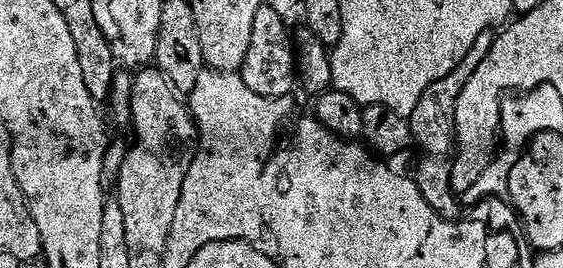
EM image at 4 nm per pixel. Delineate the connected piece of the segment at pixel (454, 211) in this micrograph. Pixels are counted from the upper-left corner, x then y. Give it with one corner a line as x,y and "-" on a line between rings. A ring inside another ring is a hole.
494,32
480,35
477,43
473,43
469,55
465,55
465,59
461,59
461,63
457,63
454,71
445,75
445,79
433,83
433,87
429,87
429,91
425,91
425,95
421,95
421,103
417,103
417,111
413,111
413,115
409,118
414,144
417,149
419,145
420,151
423,152
419,157
419,166
416,167
415,173
413,172
413,179
417,183
421,195
425,195
425,203
429,203
429,207
433,207
433,211
437,211
437,215
441,215
447,221
458,221
461,217
461,213
459,213
461,211
460,198
453,191
451,182
457,149
447,149
449,139
455,139
457,99
461,99
461,91
465,87
465,83
469,83
469,75
473,75
473,71
477,71
477,67
481,67
485,55
489,55
495,38

